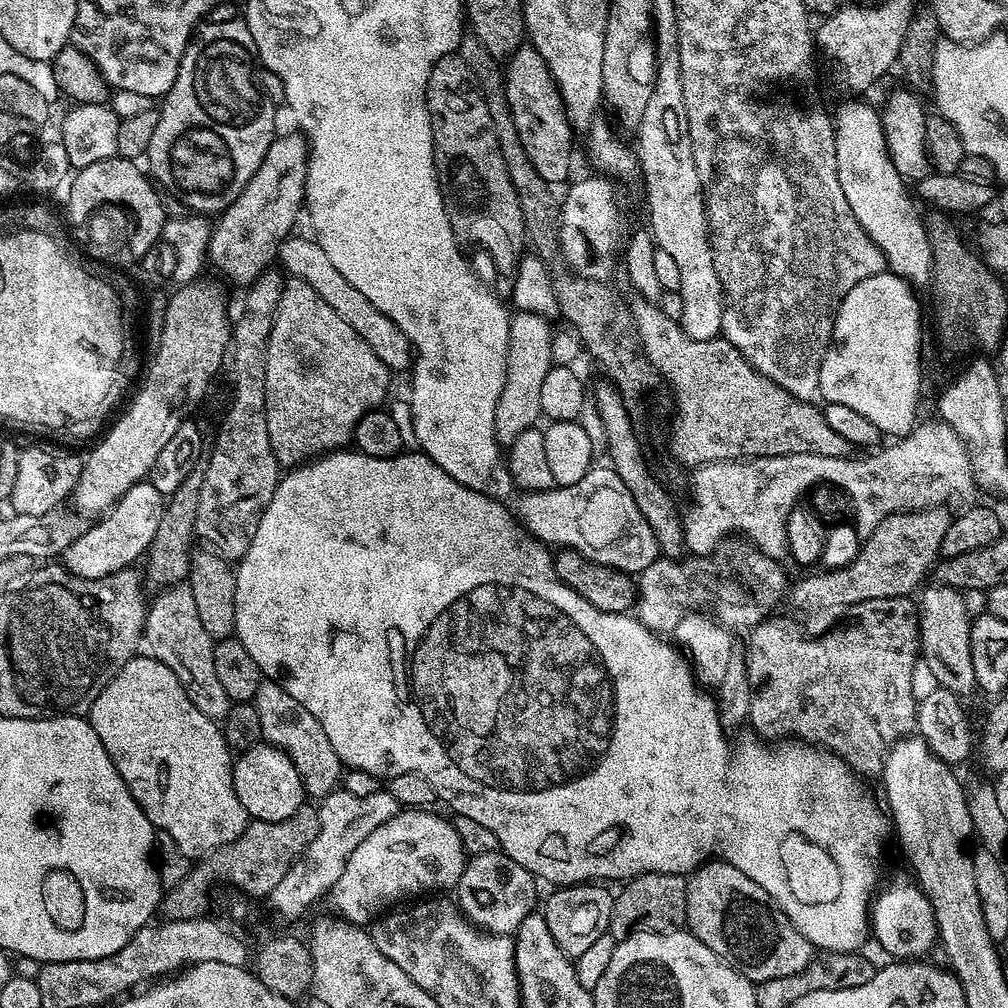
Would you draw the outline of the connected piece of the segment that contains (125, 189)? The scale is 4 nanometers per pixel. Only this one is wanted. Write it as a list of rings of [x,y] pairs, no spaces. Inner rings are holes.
[[[115,155],[102,162],[94,162],[94,166],[79,169],[71,177],[67,188],[66,220],[69,225],[75,220],[84,220],[84,216],[88,216],[88,208],[92,208],[92,204],[100,204],[100,200],[124,200],[124,204],[128,204],[128,208],[136,212],[136,220],[140,220],[140,228],[136,228],[136,240],[132,240],[132,244],[136,244],[136,252],[144,256],[153,251],[157,247],[156,240],[158,244],[164,235],[166,213],[164,204],[160,201],[161,193],[157,185],[146,175],[145,169],[135,160],[125,160],[124,157]]]

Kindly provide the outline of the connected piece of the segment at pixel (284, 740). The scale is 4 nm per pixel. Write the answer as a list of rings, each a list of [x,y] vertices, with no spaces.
[[[272,678],[260,683],[254,703],[258,710],[261,737],[275,748],[280,748],[288,755],[290,762],[294,762],[304,783],[305,793],[309,797],[323,798],[337,791],[342,780],[342,765],[318,718],[314,718],[314,714],[310,714],[310,710],[306,710],[298,698],[291,696],[283,684]]]

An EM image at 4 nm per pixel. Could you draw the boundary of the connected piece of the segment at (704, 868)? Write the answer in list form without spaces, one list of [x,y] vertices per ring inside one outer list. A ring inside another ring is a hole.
[[[713,858],[700,865],[687,877],[687,931],[697,936],[718,958],[726,961],[746,979],[761,984],[770,978],[798,974],[812,961],[811,942],[786,918],[781,908],[772,903],[770,894],[742,870],[722,859]]]

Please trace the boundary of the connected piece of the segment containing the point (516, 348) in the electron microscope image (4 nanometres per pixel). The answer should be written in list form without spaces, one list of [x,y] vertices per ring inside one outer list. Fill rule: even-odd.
[[[517,311],[511,317],[512,325],[510,326],[510,338],[508,339],[508,357],[506,358],[506,382],[502,386],[502,394],[498,398],[498,406],[494,414],[494,430],[496,431],[496,441],[501,446],[511,446],[514,438],[522,434],[528,428],[537,423],[536,419],[541,419],[542,413],[542,382],[546,379],[546,374],[551,370],[552,360],[552,339],[554,329],[548,324],[549,321],[538,314]]]

